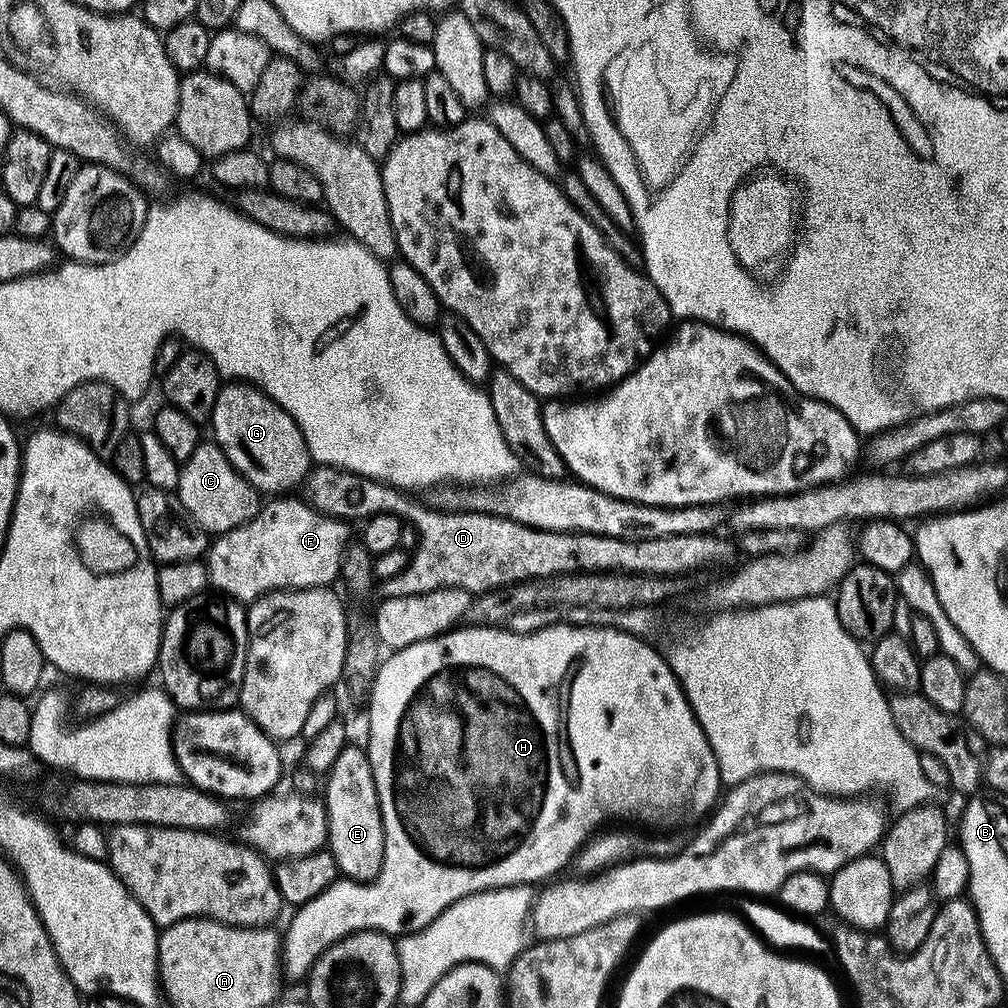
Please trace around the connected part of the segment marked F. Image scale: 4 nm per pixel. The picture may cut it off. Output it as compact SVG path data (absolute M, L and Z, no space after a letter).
M284 494L261 507L259 514L242 526L219 533L209 543L206 553L209 585L217 593L241 602L251 602L266 592L281 588L323 588L339 577L340 563L344 561L344 547L350 542L349 525L336 516L322 514L307 500Z

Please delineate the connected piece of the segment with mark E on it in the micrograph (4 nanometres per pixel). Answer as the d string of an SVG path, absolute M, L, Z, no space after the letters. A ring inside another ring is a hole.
M345 746L334 766L326 773L328 785L322 801L328 812L327 851L336 859L341 877L367 882L382 870L384 861L384 823L380 813L380 799L374 782L368 753L363 747Z

